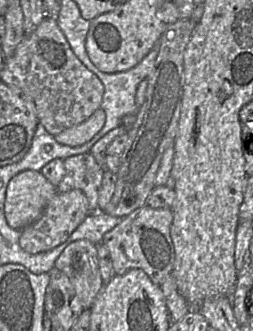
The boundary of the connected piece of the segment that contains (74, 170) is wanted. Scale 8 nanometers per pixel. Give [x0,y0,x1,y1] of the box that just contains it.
[56,152,105,213]

